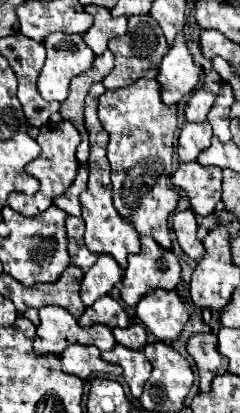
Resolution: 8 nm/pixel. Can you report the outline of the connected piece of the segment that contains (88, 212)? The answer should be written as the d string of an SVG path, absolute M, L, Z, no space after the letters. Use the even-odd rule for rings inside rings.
M98 82L90 88L86 96L86 108L84 108L84 124L90 134L90 156L88 156L88 188L84 194L80 194L82 202L82 218L86 222L86 246L88 250L96 254L108 254L112 256L122 270L126 270L126 258L128 254L138 254L140 252L140 236L134 230L132 224L120 218L116 208L112 206L112 190L110 190L110 162L106 158L106 146L108 146L108 132L102 128L98 120L98 98L106 92L106 88Z

